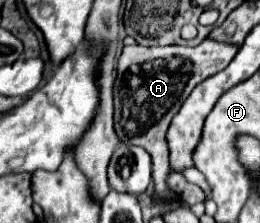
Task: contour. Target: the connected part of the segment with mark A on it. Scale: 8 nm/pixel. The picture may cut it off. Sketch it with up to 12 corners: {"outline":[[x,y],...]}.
{"outline":[[236,45],[124,47],[114,131],[152,157],[152,201],[168,187],[172,115]]}

